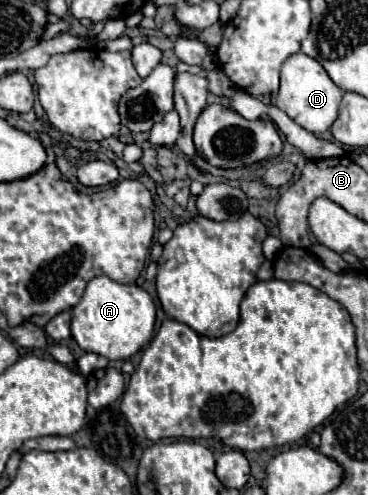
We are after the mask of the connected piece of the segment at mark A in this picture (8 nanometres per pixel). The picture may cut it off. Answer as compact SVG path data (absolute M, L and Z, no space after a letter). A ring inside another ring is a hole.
M106 275L88 281L82 299L72 309L72 337L90 353L98 353L110 361L130 359L142 351L154 333L156 305L152 297L138 285L122 285Z

